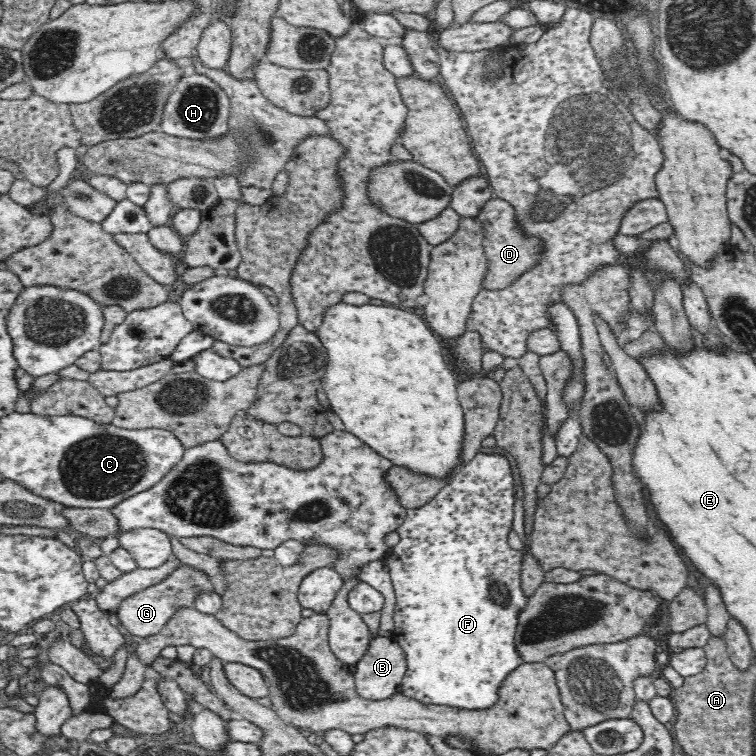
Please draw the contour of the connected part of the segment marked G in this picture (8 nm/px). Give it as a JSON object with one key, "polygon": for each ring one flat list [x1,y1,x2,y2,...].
{"polygon":[[182,564,172,574,169,574,162,582,145,588,122,600,120,606,114,611,121,624,131,635,149,637,158,634,170,620,170,616,180,608,180,606,193,606,196,596,200,592,213,590,210,580,204,572,194,570,188,565]]}

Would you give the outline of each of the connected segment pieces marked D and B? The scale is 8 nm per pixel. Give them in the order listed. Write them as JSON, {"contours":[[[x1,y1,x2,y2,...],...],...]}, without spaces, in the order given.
{"contours":[[[495,196,484,202,476,219,482,223,482,242,489,261,483,287,490,290,506,288,512,280,516,280,522,272,536,264,538,252,542,250,542,241,538,237,524,237,524,233,519,234,514,223,514,207,508,201]],[[392,636,372,638,366,654,353,674,356,692,369,701,381,701,400,692,406,672,402,647]]]}

